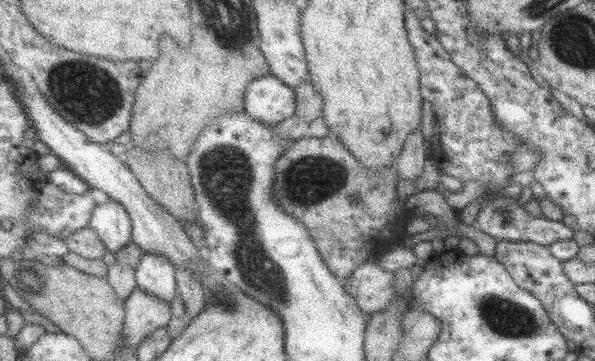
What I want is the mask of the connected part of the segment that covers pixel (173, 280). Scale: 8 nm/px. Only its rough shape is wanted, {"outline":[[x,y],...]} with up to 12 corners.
{"outline":[[145,253],[139,287],[169,303],[179,297],[178,268]]}

